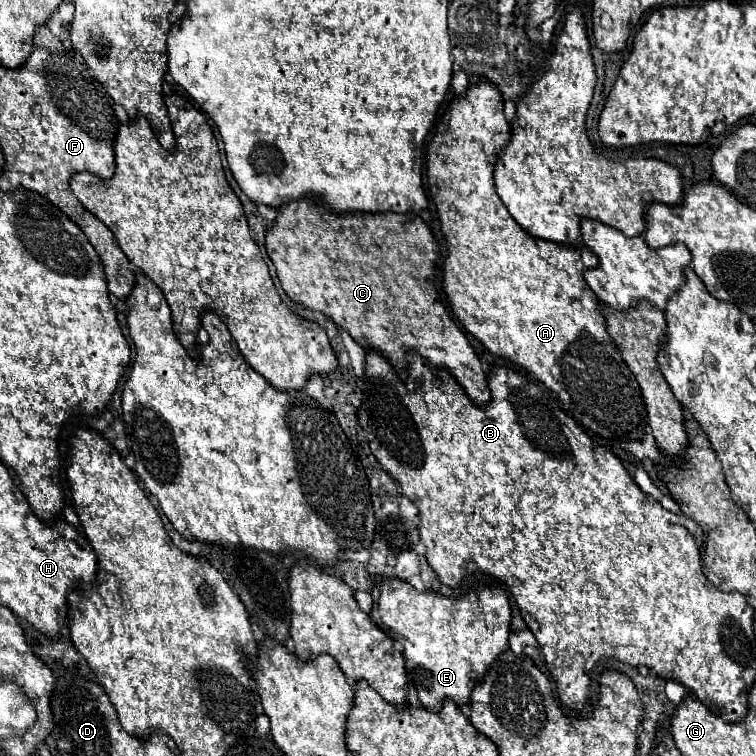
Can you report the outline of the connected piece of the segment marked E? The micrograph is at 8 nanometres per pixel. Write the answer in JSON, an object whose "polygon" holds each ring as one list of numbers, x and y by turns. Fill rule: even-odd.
{"polygon":[[384,578,374,586,372,598,374,606,370,618,374,622,378,622,380,618,388,634,400,644,406,660,408,678,414,682,420,702,434,712,440,710,444,698,450,698,456,704,468,704,472,688,486,676,490,664,498,658,498,654,508,648,510,604,506,592,500,586,478,584,462,596,444,596,434,590,418,592,414,586,398,578]]}

